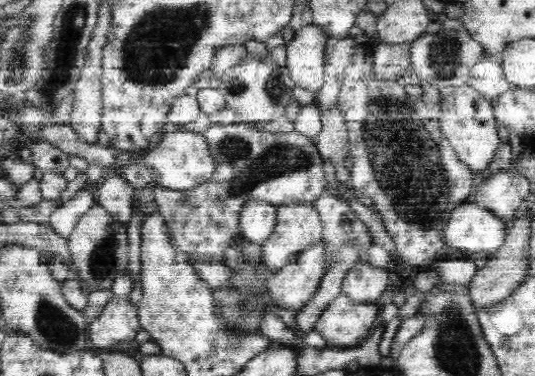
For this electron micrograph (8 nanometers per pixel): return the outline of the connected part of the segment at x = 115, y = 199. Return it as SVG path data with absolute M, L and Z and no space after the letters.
M113 176L98 183L94 194L98 203L107 210L113 220L125 228L126 232L129 220L133 217L132 186L123 178Z

